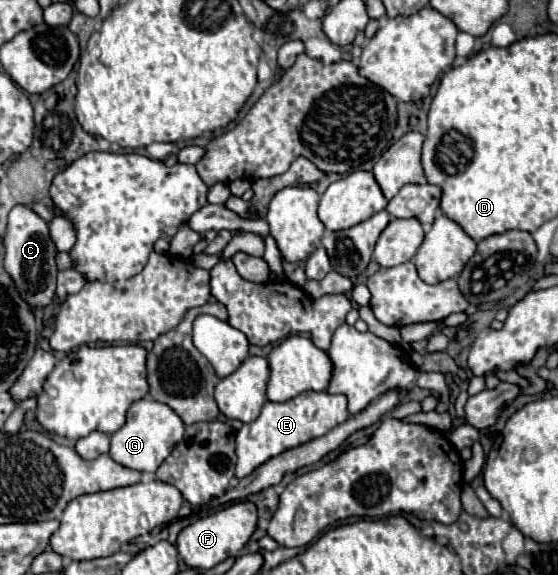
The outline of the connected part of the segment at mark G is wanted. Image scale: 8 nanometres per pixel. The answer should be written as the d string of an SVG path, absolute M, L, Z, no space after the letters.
M144 397L130 405L130 409L126 411L126 423L116 433L112 433L112 437L108 437L106 433L94 431L94 433L78 439L74 449L82 459L90 461L102 453L108 453L108 447L110 447L110 457L116 463L136 469L136 471L154 473L160 467L160 463L170 455L172 447L176 447L176 443L180 443L182 435L184 435L182 419L168 405L154 401L150 397Z

